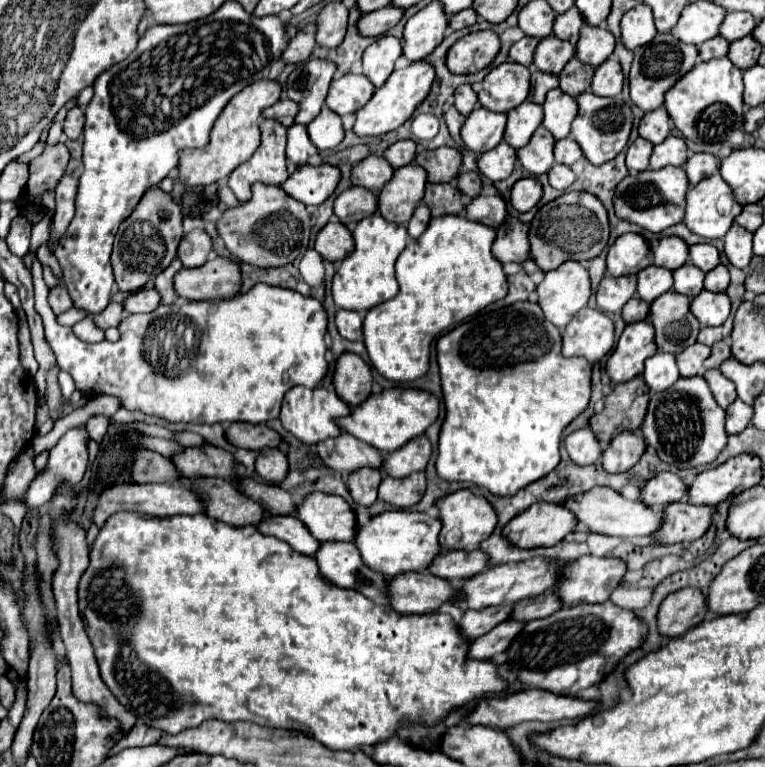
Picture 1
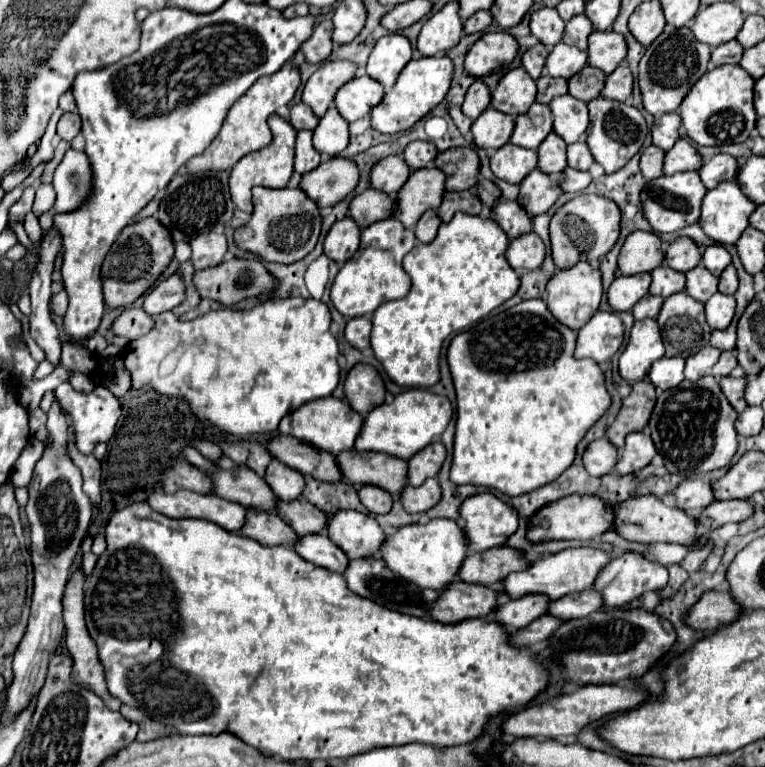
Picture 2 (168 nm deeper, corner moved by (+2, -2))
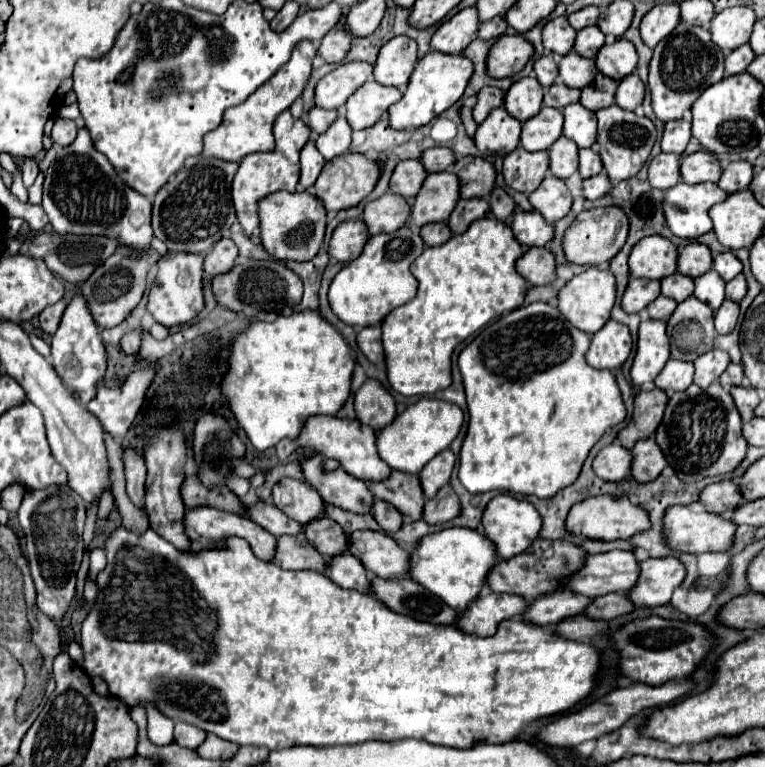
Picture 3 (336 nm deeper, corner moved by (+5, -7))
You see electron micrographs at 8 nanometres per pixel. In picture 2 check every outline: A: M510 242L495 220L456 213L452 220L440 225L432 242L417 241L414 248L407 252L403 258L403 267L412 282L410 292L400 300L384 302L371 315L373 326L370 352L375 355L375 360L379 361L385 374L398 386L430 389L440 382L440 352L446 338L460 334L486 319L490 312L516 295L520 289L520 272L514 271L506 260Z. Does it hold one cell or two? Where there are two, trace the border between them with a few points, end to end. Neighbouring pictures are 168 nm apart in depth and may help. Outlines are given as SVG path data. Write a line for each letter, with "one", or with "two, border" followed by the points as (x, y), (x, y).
A: one

